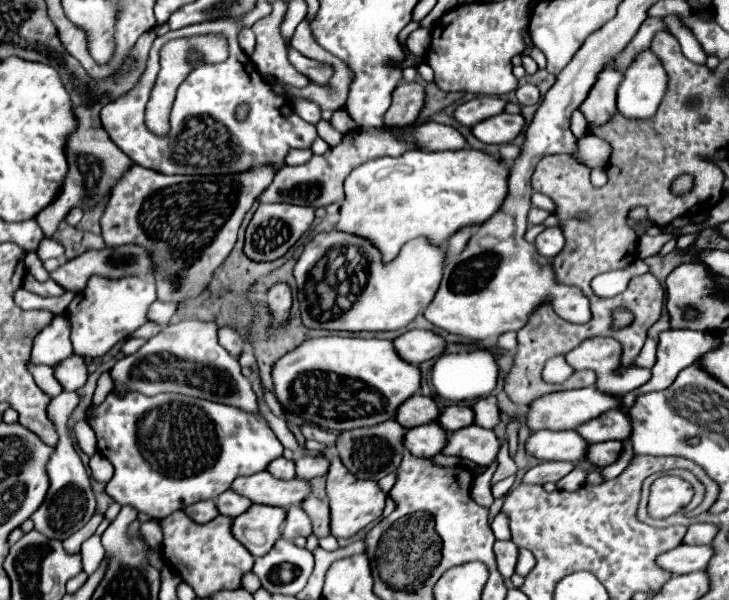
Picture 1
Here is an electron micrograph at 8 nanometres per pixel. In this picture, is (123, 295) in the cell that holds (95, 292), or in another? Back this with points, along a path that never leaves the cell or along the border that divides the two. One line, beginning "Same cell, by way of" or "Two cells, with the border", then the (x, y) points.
Same cell, by way of (109, 295)

